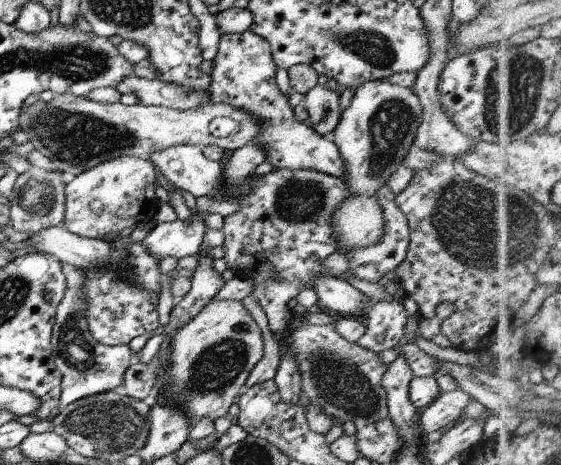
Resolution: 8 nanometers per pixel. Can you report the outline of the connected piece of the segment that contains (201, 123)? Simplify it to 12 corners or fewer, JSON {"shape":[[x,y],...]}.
{"shape":[[64,93],[19,109],[27,148],[66,178],[170,145],[233,151],[259,121]]}

